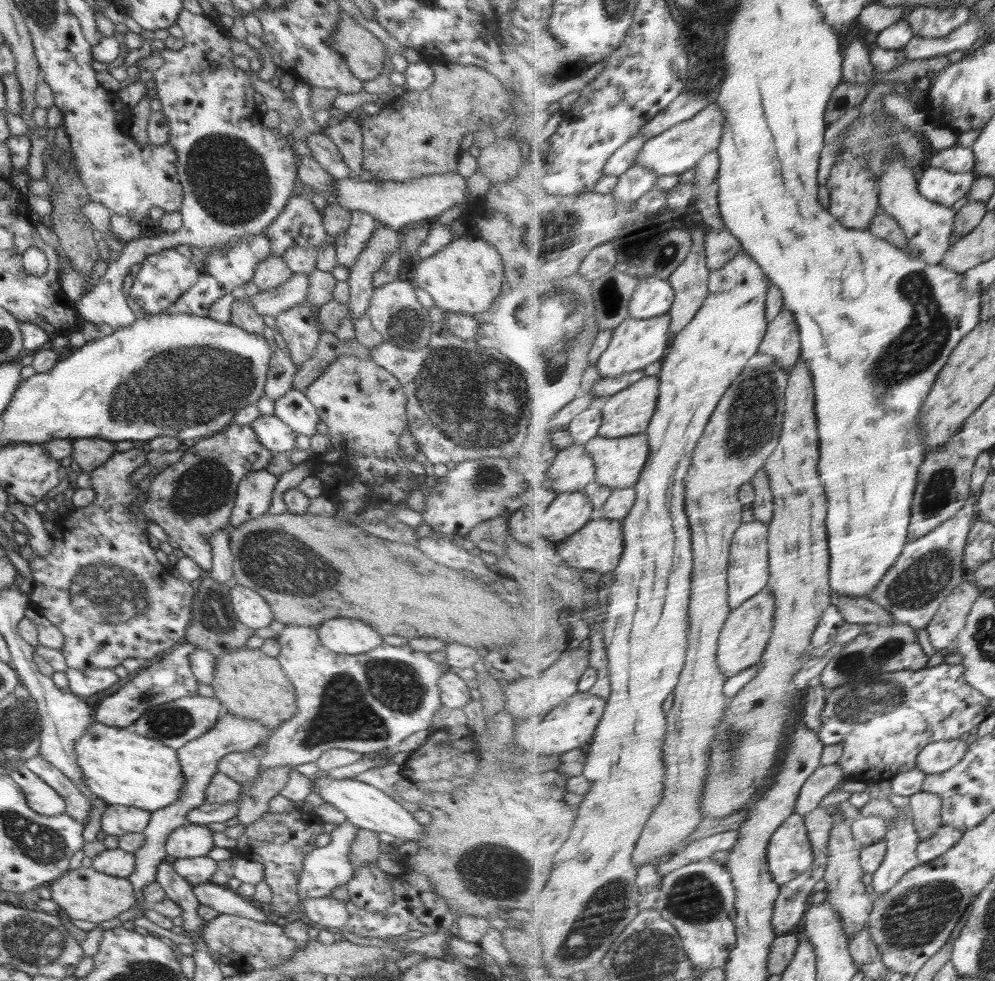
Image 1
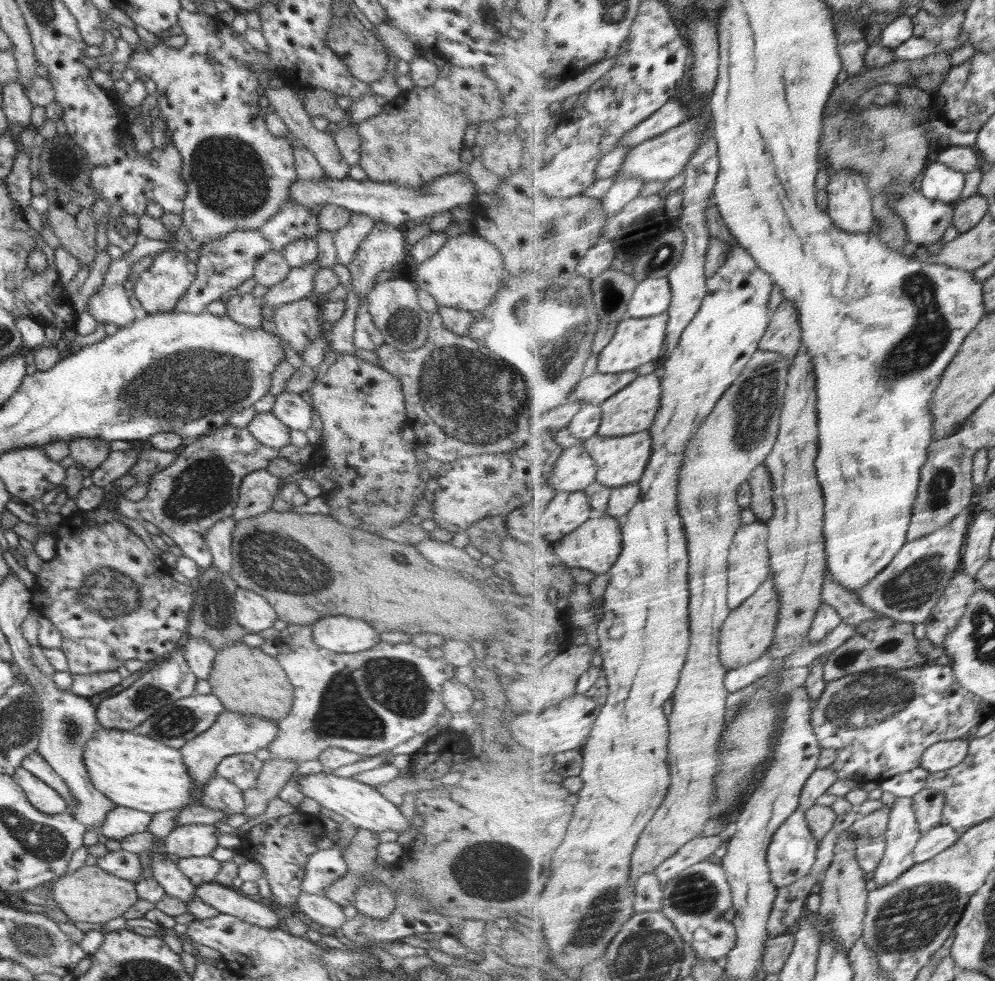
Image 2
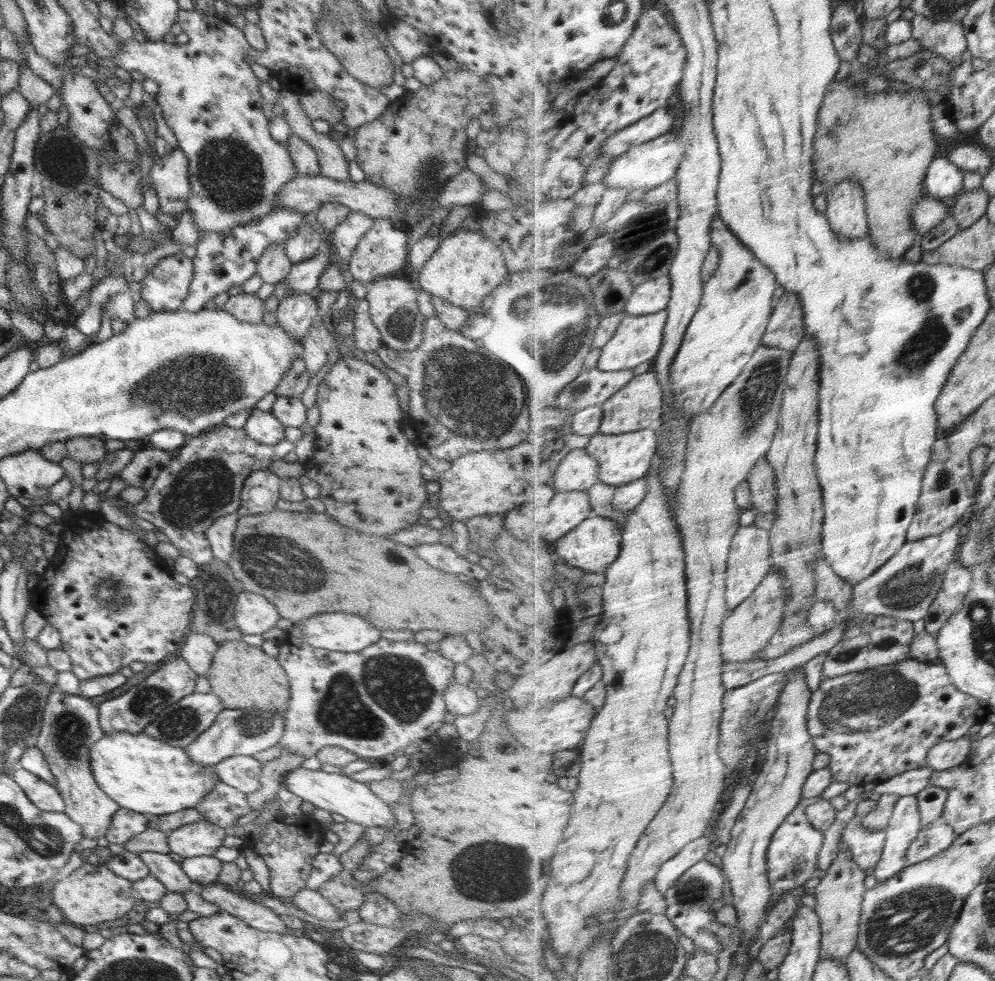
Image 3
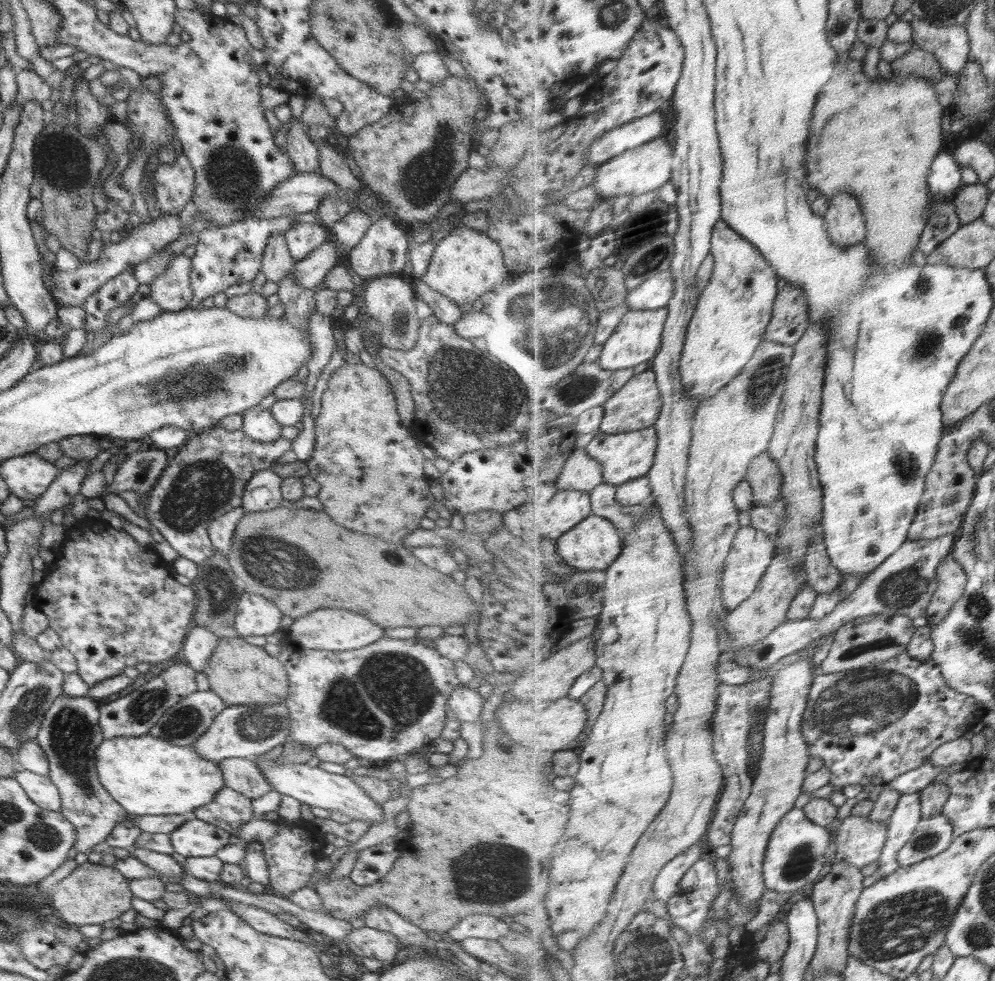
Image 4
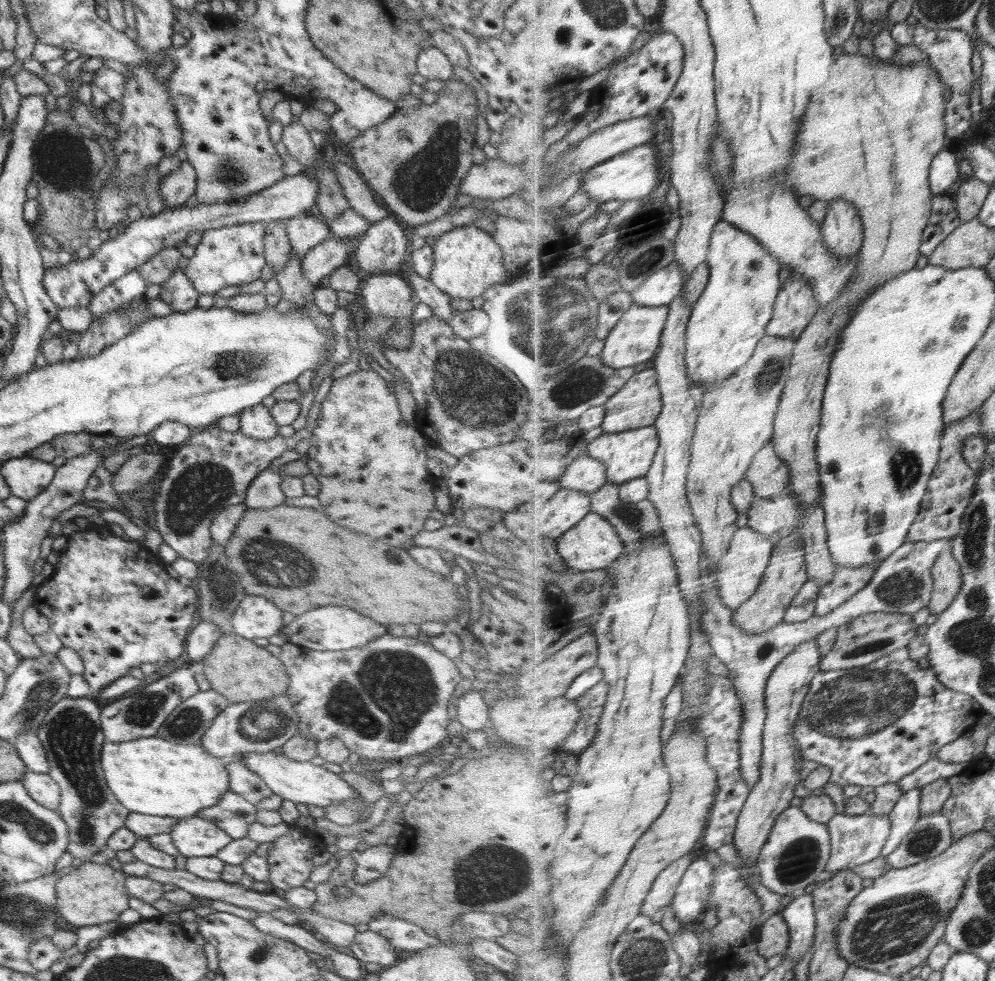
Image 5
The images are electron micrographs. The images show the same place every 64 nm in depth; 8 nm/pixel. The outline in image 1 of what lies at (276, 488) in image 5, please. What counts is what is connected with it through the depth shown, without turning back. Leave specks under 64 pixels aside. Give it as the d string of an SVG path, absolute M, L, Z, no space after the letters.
M266 469L246 474L236 491L236 500L230 515L231 527L241 526L244 522L268 512L279 477Z

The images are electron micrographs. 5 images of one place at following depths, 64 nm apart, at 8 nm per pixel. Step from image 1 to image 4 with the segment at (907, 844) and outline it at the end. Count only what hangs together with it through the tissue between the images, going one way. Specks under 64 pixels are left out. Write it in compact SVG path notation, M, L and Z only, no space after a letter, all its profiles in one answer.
M920 792L903 795L892 819L888 821L890 830L887 845L880 858L880 878L897 873L903 867L898 854L912 840L922 820L923 802Z

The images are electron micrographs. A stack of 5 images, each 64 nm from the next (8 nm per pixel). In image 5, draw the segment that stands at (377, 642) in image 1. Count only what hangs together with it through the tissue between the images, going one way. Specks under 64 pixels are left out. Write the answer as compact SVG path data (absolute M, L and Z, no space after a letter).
M324 606L324 608L308 610L306 614L296 616L292 622L280 629L279 634L288 644L296 645L298 649L304 647L317 651L339 651L360 648L386 634L386 629L387 627L384 628L379 622L374 622L350 608Z

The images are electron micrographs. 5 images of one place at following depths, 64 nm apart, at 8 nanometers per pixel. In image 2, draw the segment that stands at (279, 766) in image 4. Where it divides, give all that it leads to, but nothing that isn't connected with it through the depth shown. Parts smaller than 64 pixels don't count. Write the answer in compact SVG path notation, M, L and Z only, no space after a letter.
M323 772L309 775L300 774L298 785L300 785L304 796L314 798L322 809L340 814L350 825L378 833L392 830L399 835L404 834L408 828L412 828L412 820L408 820L400 812L399 806L392 804L373 786L358 782L352 777L342 778L332 773Z

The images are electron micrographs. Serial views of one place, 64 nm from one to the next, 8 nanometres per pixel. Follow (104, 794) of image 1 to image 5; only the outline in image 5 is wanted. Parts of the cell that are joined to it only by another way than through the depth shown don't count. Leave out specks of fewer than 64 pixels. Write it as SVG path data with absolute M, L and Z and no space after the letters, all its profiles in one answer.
M151 736L124 742L106 741L98 767L108 788L130 813L184 819L215 806L224 791L230 789L225 765L198 744L180 744Z

